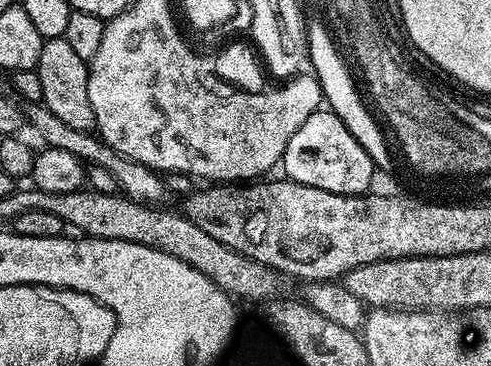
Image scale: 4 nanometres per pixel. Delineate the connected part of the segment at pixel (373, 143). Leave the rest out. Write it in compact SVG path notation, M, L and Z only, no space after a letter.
M317 26L308 32L308 64L314 67L311 68L313 75L317 76L320 82L322 95L329 111L336 113L340 122L344 122L344 126L348 126L352 138L356 138L356 142L360 142L360 146L364 146L368 158L372 158L375 169L389 169L392 152L382 136L382 129L366 109L354 77L350 75L349 69L346 68L346 64L338 52L337 45L325 27Z

